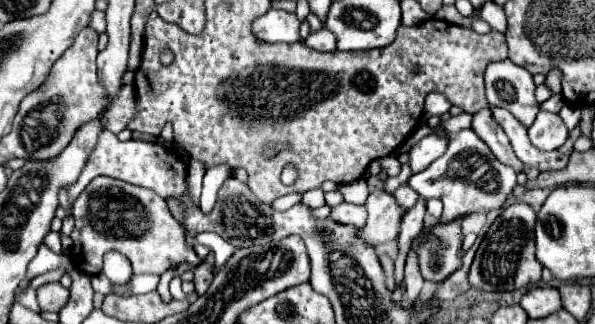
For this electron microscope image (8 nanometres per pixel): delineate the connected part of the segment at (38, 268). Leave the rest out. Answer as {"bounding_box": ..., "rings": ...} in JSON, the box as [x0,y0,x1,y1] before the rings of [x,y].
{"bounding_box":[20,243,74,287],"rings":[[[42,243],[42,245],[38,247],[38,255],[28,263],[26,277],[22,279],[20,287],[30,287],[30,281],[32,281],[34,277],[38,277],[38,275],[42,275],[42,273],[46,273],[46,271],[50,271],[50,269],[58,269],[58,267],[70,271],[70,269],[74,267],[74,263],[70,261],[70,257],[66,257],[66,255],[56,255],[54,251],[50,251],[50,249]]]}

